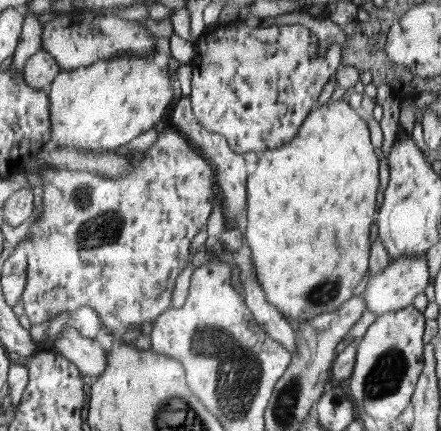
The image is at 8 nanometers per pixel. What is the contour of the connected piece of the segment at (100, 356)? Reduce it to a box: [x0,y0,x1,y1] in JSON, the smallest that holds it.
[54,327,108,377]

